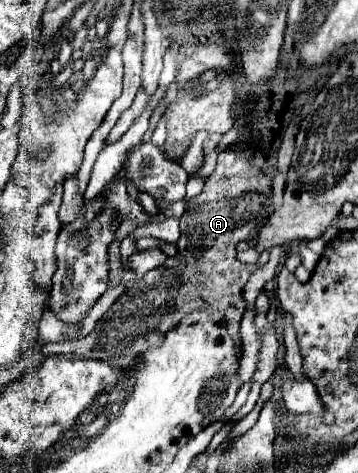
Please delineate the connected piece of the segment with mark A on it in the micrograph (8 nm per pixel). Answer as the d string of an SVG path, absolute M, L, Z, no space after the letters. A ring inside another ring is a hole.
M221 151L215 171L205 181L205 189L189 199L187 211L181 217L179 255L169 257L163 267L149 271L141 281L127 283L115 305L97 321L87 337L69 343L47 343L43 355L71 353L81 359L101 359L113 363L113 367L125 367L135 361L133 355L139 355L145 347L157 345L173 323L179 323L189 311L201 307L201 303L217 307L225 319L229 319L233 339L241 343L239 321L245 311L243 285L257 267L243 265L237 259L235 245L259 233L269 217L269 209L271 177L239 151Z

